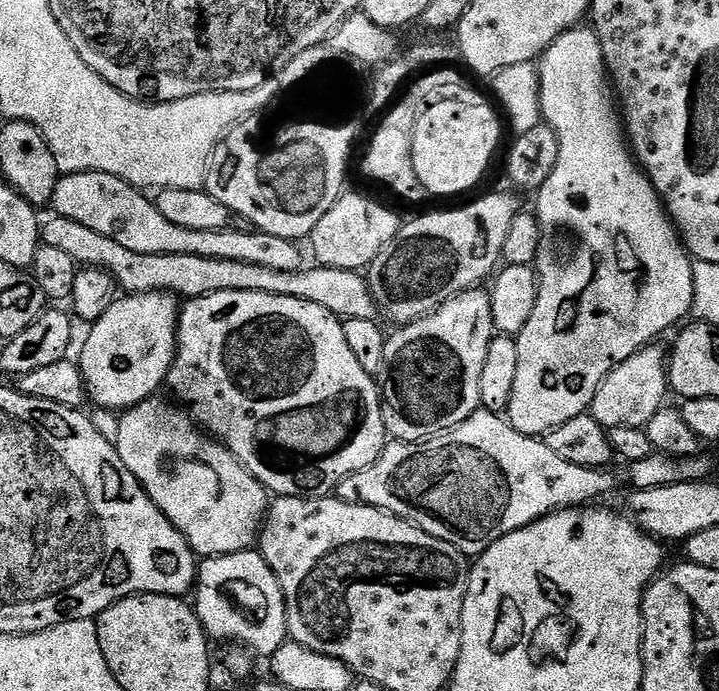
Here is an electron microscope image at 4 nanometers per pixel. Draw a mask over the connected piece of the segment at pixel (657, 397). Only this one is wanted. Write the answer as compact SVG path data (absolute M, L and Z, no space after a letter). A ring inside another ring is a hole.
M649 346L635 352L626 362L619 364L614 371L598 386L592 399L590 415L604 429L630 427L647 429L650 418L665 407L667 396L670 396L668 382L669 357L660 346Z

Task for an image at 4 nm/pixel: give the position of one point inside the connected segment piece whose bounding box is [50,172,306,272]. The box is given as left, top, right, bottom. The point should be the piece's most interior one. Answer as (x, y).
(110, 206)

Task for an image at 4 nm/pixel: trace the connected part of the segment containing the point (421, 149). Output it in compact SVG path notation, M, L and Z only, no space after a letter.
M460 92L457 96L446 97L445 100L435 100L417 116L412 131L414 170L418 170L422 186L426 186L426 190L433 197L456 196L459 192L470 191L483 178L484 171L491 166L492 155L500 144L500 120L496 117L497 109L492 109L487 98L476 92Z

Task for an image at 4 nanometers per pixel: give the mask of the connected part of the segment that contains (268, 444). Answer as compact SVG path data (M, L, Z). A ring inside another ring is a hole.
M226 290L218 294L189 299L180 311L180 322L176 331L176 357L171 370L168 371L166 388L177 396L175 399L179 407L187 412L197 428L229 448L234 458L238 458L241 466L263 488L267 488L269 493L276 496L319 498L335 493L346 477L369 468L380 457L389 439L382 414L381 385L369 372L362 370L358 358L354 358L354 350L350 350L350 342L346 342L341 317L326 310L326 306L317 306L315 302L302 302L302 298Z

